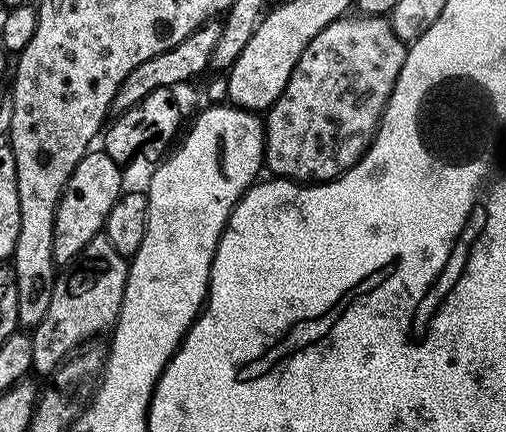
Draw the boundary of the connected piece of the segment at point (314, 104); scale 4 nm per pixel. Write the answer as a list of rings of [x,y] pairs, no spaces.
[[[344,16],[335,22],[330,22],[321,32],[317,32],[315,39],[307,45],[305,52],[301,52],[301,60],[293,68],[293,76],[289,76],[289,84],[285,84],[285,92],[270,110],[265,114],[265,166],[271,169],[270,173],[276,178],[290,178],[292,182],[314,184],[316,182],[331,182],[340,178],[353,164],[361,160],[361,156],[371,147],[371,141],[375,139],[375,132],[379,128],[379,122],[383,118],[383,110],[387,107],[389,96],[397,84],[397,76],[405,64],[408,43],[402,42],[393,32],[390,21],[383,16]]]

